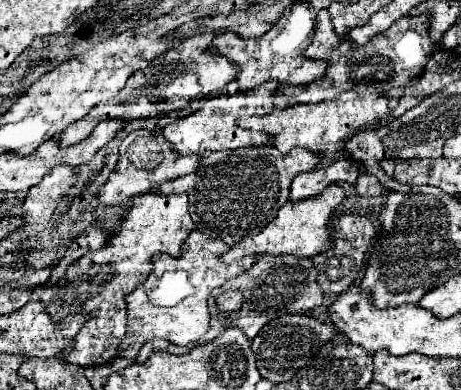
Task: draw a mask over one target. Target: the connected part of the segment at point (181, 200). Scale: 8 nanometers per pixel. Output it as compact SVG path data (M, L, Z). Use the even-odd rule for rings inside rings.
M136 195L132 197L132 209L126 215L120 235L116 235L116 239L112 239L106 249L80 257L54 285L34 289L34 297L48 305L56 319L64 319L64 315L70 313L92 315L92 319L84 323L82 331L78 331L74 349L66 355L68 363L96 367L118 357L118 345L126 333L126 321L116 321L116 314L127 316L126 295L136 289L136 283L142 283L150 275L154 269L154 255L180 255L180 247L192 229L194 221L188 213L188 195Z

